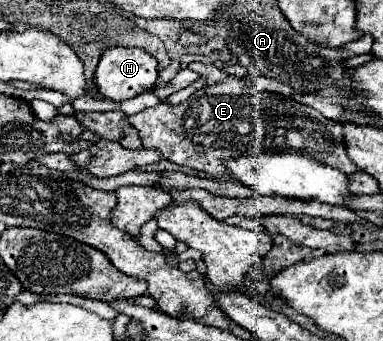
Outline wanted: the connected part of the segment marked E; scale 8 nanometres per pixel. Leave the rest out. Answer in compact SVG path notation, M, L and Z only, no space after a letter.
M222 81L220 85L198 89L178 105L158 103L126 119L140 133L140 141L146 149L158 147L164 159L204 171L216 179L232 179L226 161L248 155L248 149L250 153L306 155L348 175L360 171L346 153L344 125L326 119L316 109L308 109L294 99L244 89L244 85L236 85L236 81Z

